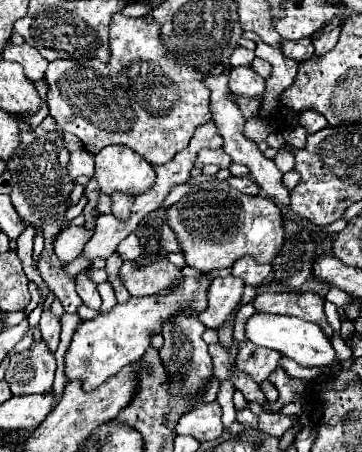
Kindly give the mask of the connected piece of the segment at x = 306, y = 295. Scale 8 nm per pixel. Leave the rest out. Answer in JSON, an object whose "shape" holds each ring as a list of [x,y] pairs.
{"shape":[[[286,292],[286,294],[260,294],[252,302],[256,306],[256,312],[272,312],[272,314],[288,314],[288,316],[300,316],[308,322],[314,322],[322,326],[324,334],[332,336],[332,328],[324,314],[324,298],[316,296],[314,292]]]}

